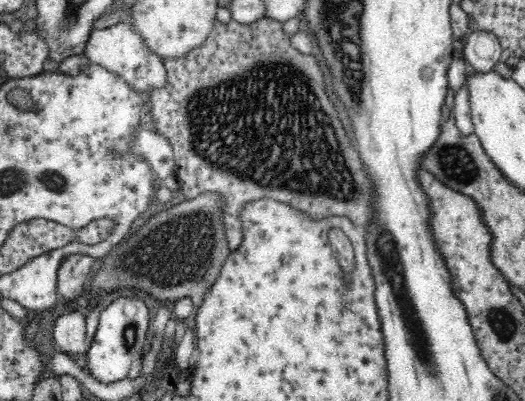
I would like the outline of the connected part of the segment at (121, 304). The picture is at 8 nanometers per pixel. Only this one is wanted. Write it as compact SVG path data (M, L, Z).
M119 298L104 308L100 313L99 324L85 353L85 366L89 374L101 384L113 384L125 380L133 360L139 356L141 346L145 342L145 334L150 326L149 309L139 299Z

